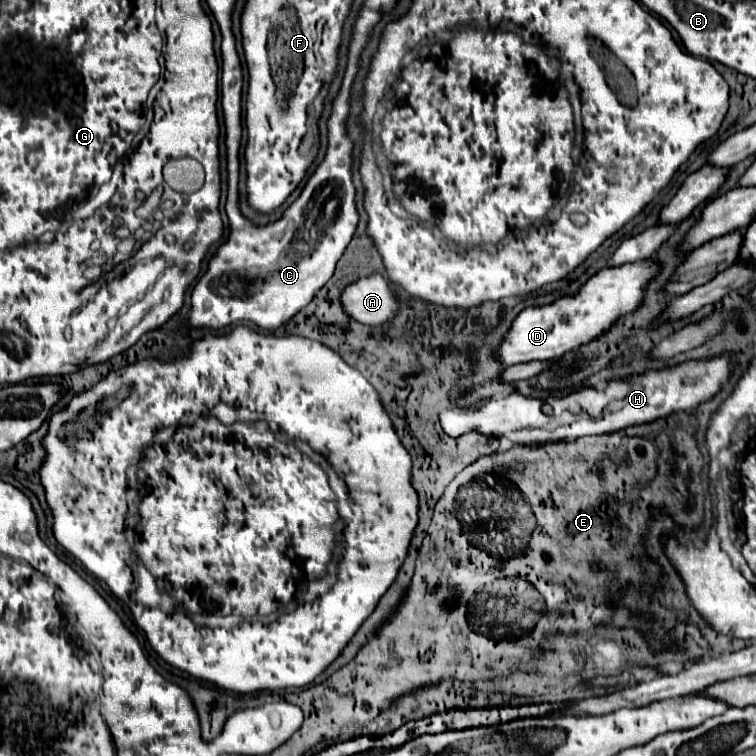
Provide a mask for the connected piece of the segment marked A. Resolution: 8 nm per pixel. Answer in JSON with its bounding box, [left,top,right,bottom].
[341,273,399,327]

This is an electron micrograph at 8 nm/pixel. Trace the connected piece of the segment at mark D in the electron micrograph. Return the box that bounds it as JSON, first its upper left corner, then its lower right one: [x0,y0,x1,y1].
[493,259,659,367]

